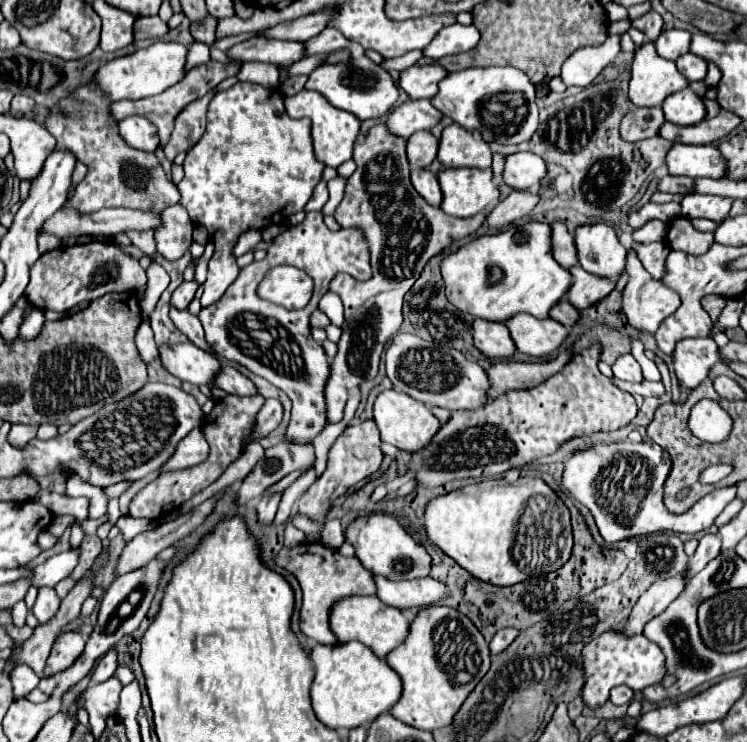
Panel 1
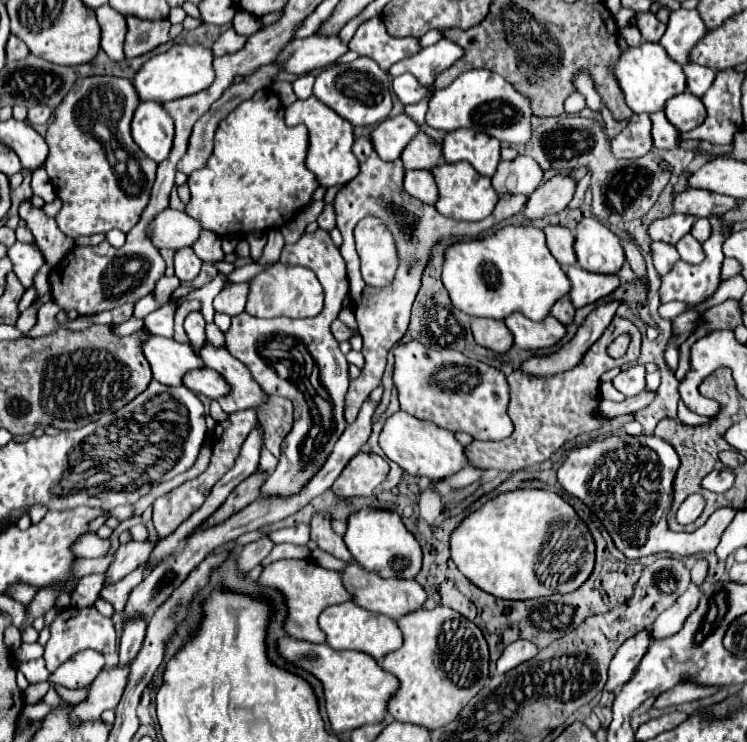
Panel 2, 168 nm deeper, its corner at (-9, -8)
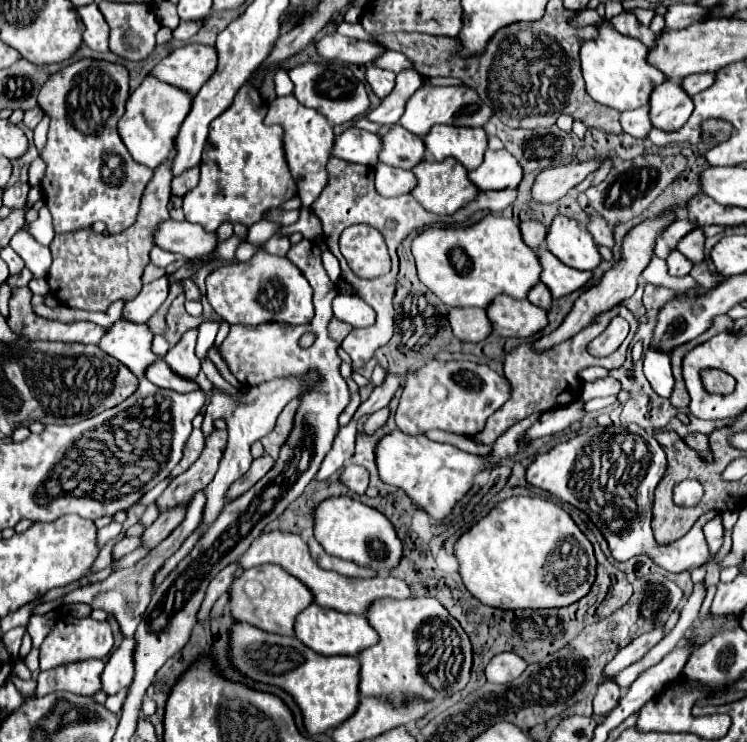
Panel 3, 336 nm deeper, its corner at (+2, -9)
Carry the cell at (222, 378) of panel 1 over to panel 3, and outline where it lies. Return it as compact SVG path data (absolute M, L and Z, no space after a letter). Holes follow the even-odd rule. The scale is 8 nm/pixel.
M158 359L156 363L152 363L144 377L158 385L160 389L172 389L176 393L190 393L190 391L196 391L198 389L198 383L196 381L180 381L180 377L174 377L174 373L168 369L166 361L164 359Z

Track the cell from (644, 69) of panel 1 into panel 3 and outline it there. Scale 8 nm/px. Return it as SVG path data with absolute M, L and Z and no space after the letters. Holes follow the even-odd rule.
M598 27L598 35L594 39L588 39L580 47L580 61L582 61L582 75L586 81L588 95L608 105L616 111L636 109L642 105L648 105L648 97L656 85L664 83L664 73L648 65L646 61L648 47L632 37L620 35L618 31L610 27Z

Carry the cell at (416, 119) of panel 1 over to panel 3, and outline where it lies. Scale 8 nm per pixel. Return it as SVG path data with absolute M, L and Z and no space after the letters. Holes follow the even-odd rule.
M350 127L340 137L336 137L330 155L348 163L360 163L370 167L378 163L378 151L380 151L378 135Z

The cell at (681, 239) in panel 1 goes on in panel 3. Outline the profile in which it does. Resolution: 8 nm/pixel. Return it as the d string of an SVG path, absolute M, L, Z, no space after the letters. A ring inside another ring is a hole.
M676 249L668 255L666 263L668 263L668 273L672 277L684 277L684 275L688 275L692 271L692 263L682 253L678 253Z

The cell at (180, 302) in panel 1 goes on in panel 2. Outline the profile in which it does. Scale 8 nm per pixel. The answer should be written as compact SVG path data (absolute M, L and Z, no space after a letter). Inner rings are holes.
M199 310L189 312L183 326L189 336L189 342L193 344L195 350L199 350L205 344L205 318L203 318L203 314Z

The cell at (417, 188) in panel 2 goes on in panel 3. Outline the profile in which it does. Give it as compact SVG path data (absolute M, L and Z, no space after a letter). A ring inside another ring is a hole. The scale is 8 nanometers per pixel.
M376 163L372 169L376 175L376 191L384 197L396 197L396 195L410 193L410 189L416 185L416 177L412 171L396 169L384 163Z

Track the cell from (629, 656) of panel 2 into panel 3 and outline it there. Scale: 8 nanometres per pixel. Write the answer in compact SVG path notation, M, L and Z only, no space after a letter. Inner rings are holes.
M602 681L598 693L594 695L594 715L606 717L620 701L622 691L614 681Z

